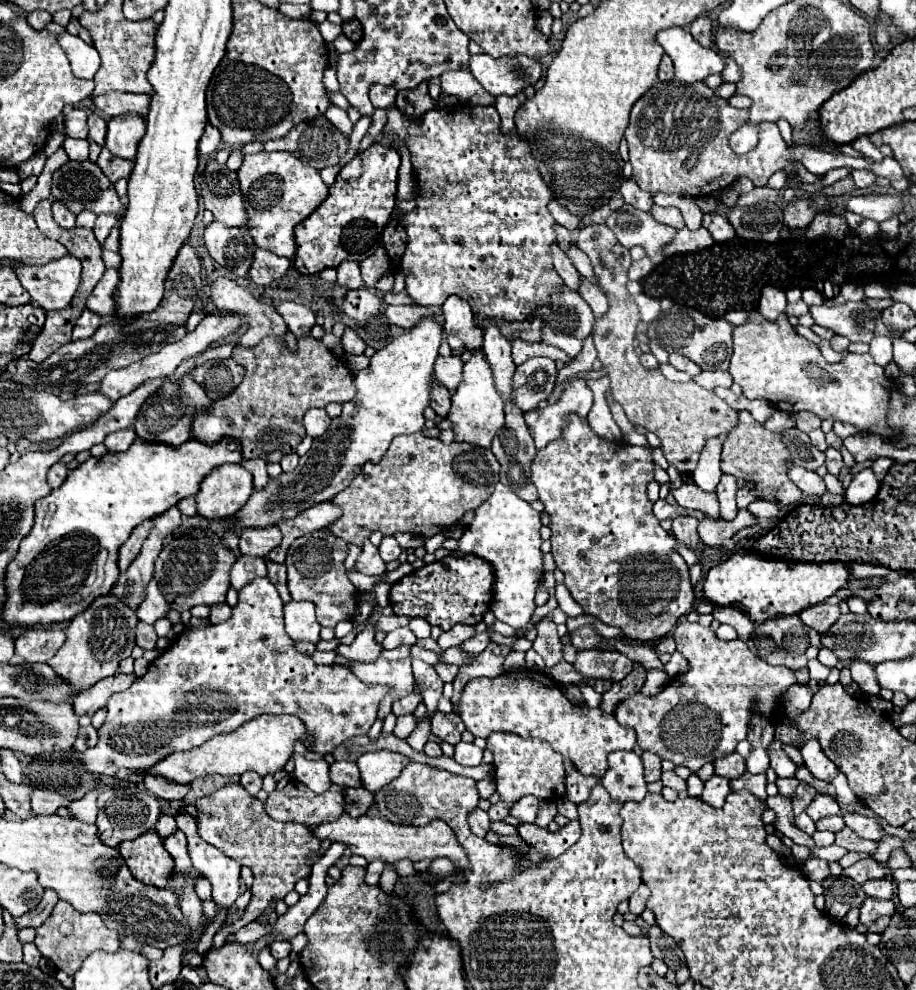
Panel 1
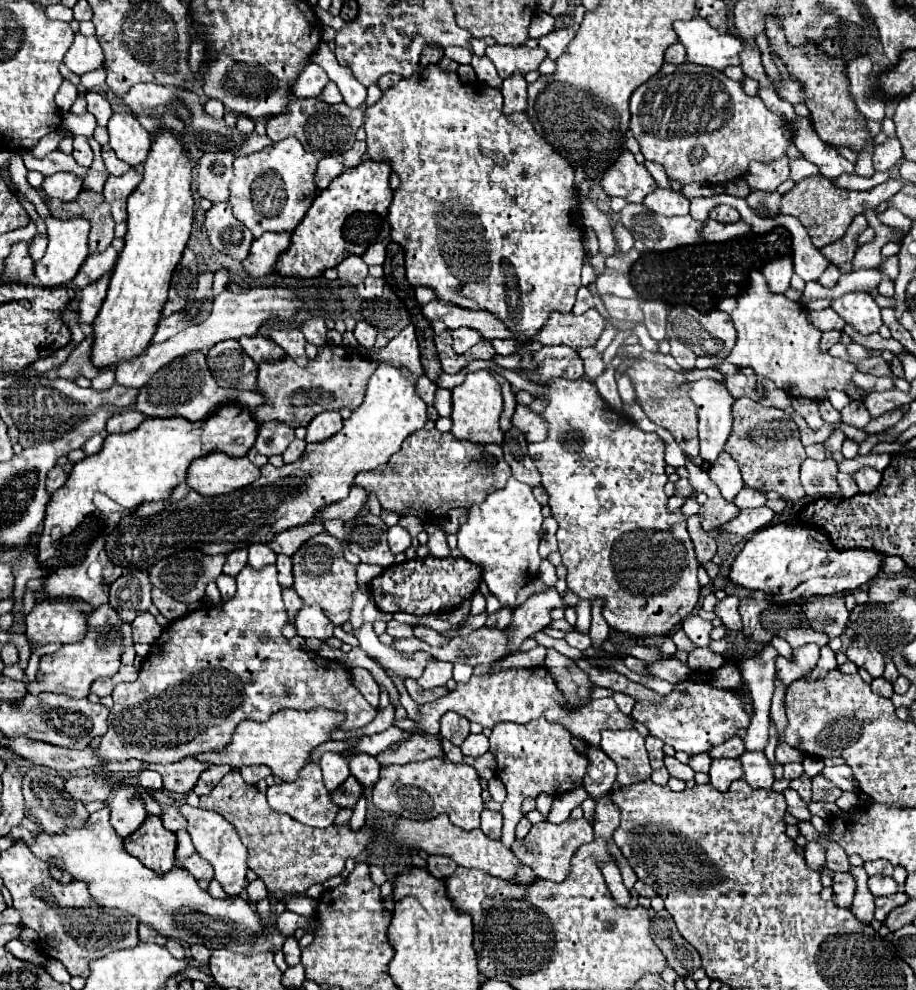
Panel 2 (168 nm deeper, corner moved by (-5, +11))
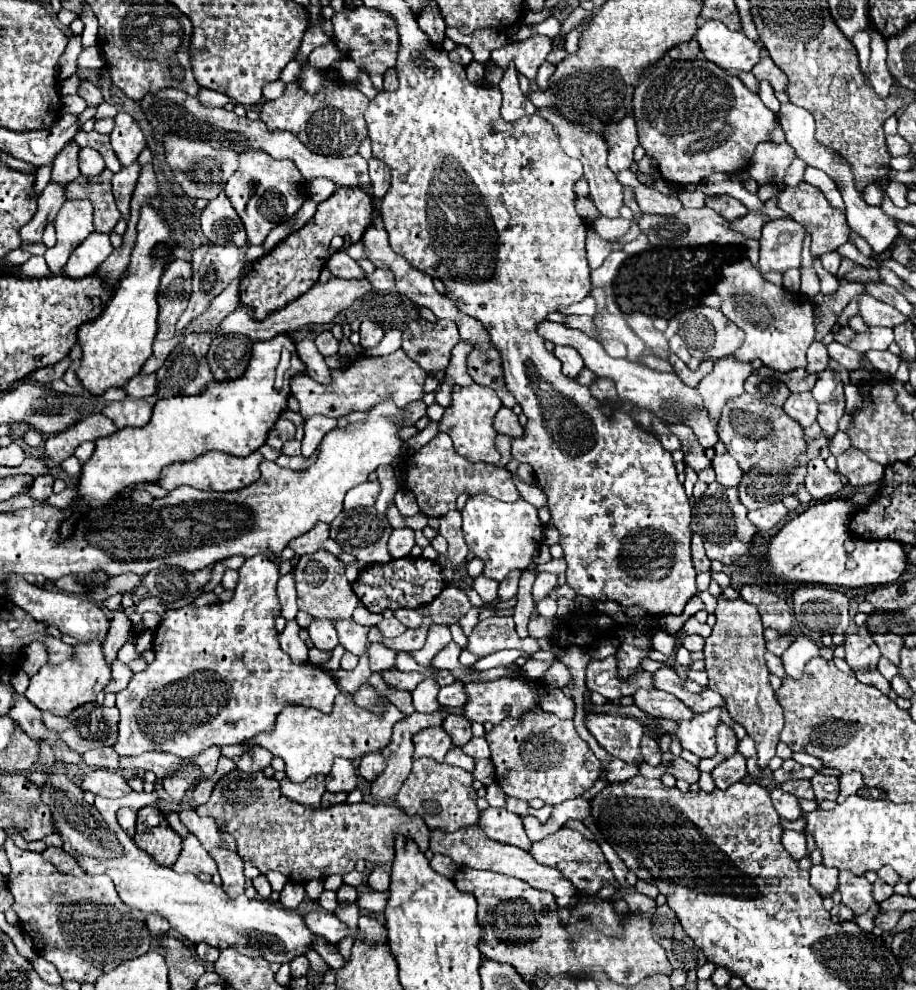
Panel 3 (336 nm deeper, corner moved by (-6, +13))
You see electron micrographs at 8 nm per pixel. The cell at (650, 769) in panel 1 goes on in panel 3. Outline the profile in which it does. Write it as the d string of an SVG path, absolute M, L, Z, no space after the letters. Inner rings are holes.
M647 733L647 735L643 735L643 739L641 739L641 753L643 753L643 759L645 759L645 763L649 763L649 765L661 765L661 751L659 751L659 745L657 745L657 741Z

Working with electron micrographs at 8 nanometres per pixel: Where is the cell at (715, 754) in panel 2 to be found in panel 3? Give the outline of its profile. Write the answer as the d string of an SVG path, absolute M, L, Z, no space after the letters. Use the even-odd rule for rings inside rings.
M723 723L717 727L717 753L721 753L723 757L731 757L737 753L737 737L733 729Z

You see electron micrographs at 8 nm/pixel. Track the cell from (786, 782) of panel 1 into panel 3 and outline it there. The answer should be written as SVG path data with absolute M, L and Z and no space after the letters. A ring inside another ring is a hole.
M793 759L783 761L783 765L773 773L777 783L785 783L785 781L791 781L791 779L811 779L813 775L815 775L813 767L803 767Z

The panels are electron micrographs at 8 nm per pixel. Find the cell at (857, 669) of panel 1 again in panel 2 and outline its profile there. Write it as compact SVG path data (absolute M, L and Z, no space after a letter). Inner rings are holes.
M848 647L846 655L852 663L858 667L866 669L872 677L880 677L884 673L884 655L878 651L868 651L868 649L858 649L858 647Z

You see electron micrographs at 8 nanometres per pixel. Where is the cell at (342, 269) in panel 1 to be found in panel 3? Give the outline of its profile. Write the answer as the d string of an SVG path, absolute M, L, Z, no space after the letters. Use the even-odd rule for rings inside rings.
M337 251L329 263L327 269L335 275L335 277L347 277L347 279L363 279L365 271L359 267L359 263L355 259L351 259L347 255L347 251Z

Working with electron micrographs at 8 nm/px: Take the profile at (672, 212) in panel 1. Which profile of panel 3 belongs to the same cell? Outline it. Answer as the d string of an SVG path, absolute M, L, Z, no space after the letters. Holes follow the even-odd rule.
M639 183L639 187L635 187L635 195L637 195L637 203L641 207L643 213L651 213L651 215L675 215L677 211L683 209L681 201L677 197L667 197L661 195L659 191L645 187Z

